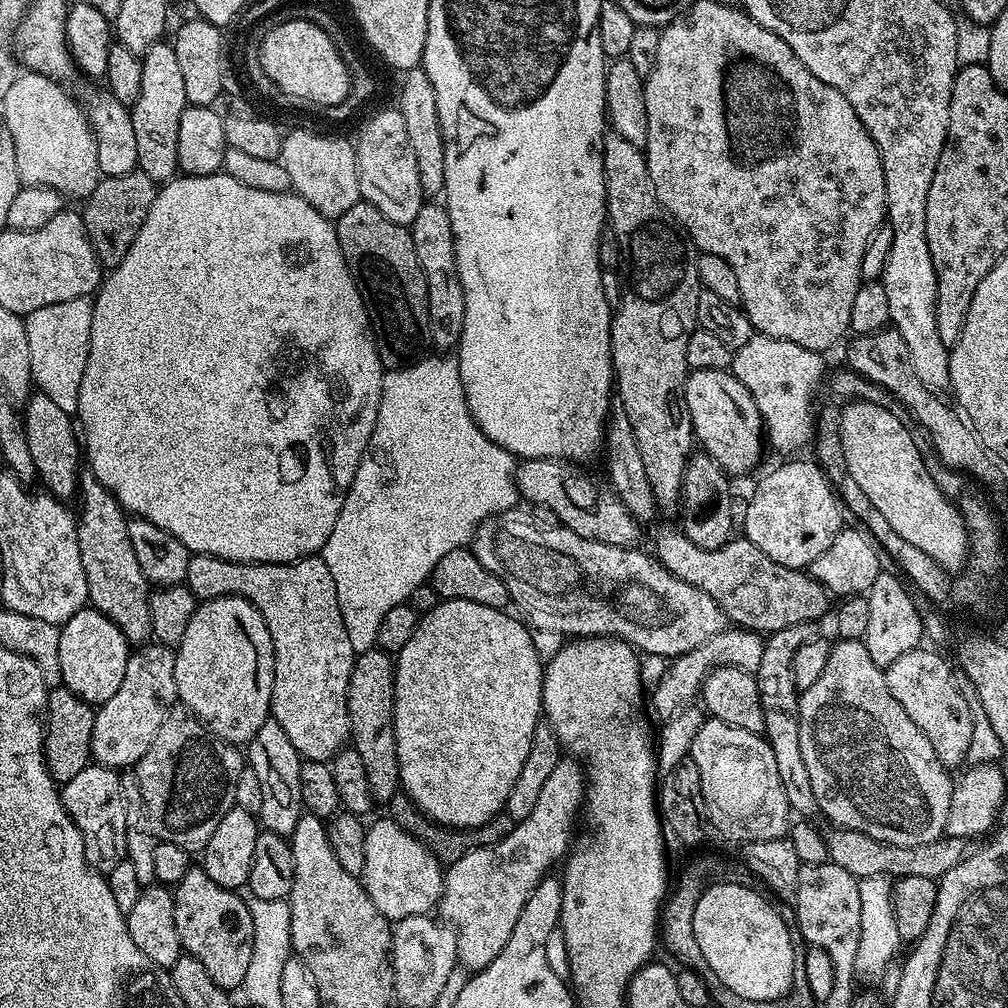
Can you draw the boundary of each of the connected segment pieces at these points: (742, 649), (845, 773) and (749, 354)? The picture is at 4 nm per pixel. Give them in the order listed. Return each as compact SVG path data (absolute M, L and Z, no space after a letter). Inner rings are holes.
M739 626L725 627L724 631L708 640L701 648L675 657L672 664L664 672L664 677L656 684L656 689L650 692L650 708L661 716L661 721L667 722L677 712L689 707L692 700L701 695L704 682L708 673L716 668L745 668L748 672L755 673L756 667L762 662L762 650L764 649L765 637L759 632L752 632L749 628Z
M837 639L832 644L826 670L822 670L814 686L800 692L802 758L814 785L816 807L833 820L837 829L858 831L886 844L916 847L945 835L954 780L948 777L949 769L938 762L930 738L910 722L906 710L890 694L884 674L885 669L870 658L870 650L866 650L863 640Z
M753 334L746 346L735 349L732 353L733 376L750 390L754 402L758 406L758 412L764 419L764 431L766 433L766 444L769 449L781 452L781 457L788 458L793 454L800 454L804 447L812 440L812 435L818 432L818 415L812 409L812 399L816 391L821 390L826 380L826 369L824 370L825 357L814 350L806 350L806 346L798 346L798 342L786 342L782 338L770 338Z

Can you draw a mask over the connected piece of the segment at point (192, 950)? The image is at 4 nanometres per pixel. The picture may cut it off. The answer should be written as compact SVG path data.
M203 866L189 867L188 872L177 882L172 892L174 898L174 926L178 926L178 938L181 949L187 955L198 958L202 967L210 973L210 978L218 982L226 990L239 989L246 978L246 970L250 966L250 954L254 954L254 922L250 918L250 910L246 906L243 895L231 888L218 886L210 874L206 874Z

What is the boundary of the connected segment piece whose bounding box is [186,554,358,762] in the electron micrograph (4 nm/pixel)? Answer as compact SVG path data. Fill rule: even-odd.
M193 554L186 583L197 601L241 596L260 611L274 642L271 719L282 726L301 758L331 761L350 740L348 687L358 653L346 635L326 562L314 555L292 564L239 564L210 554Z

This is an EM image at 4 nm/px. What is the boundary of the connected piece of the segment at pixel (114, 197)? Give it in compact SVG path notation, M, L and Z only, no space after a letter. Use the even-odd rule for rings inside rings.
M134 171L121 176L105 176L94 186L94 190L83 201L82 215L88 231L90 242L96 251L96 257L105 269L111 270L126 258L130 250L130 242L138 238L138 230L142 230L142 222L146 222L146 214L150 214L150 206L154 206L154 198L158 185L146 174Z

